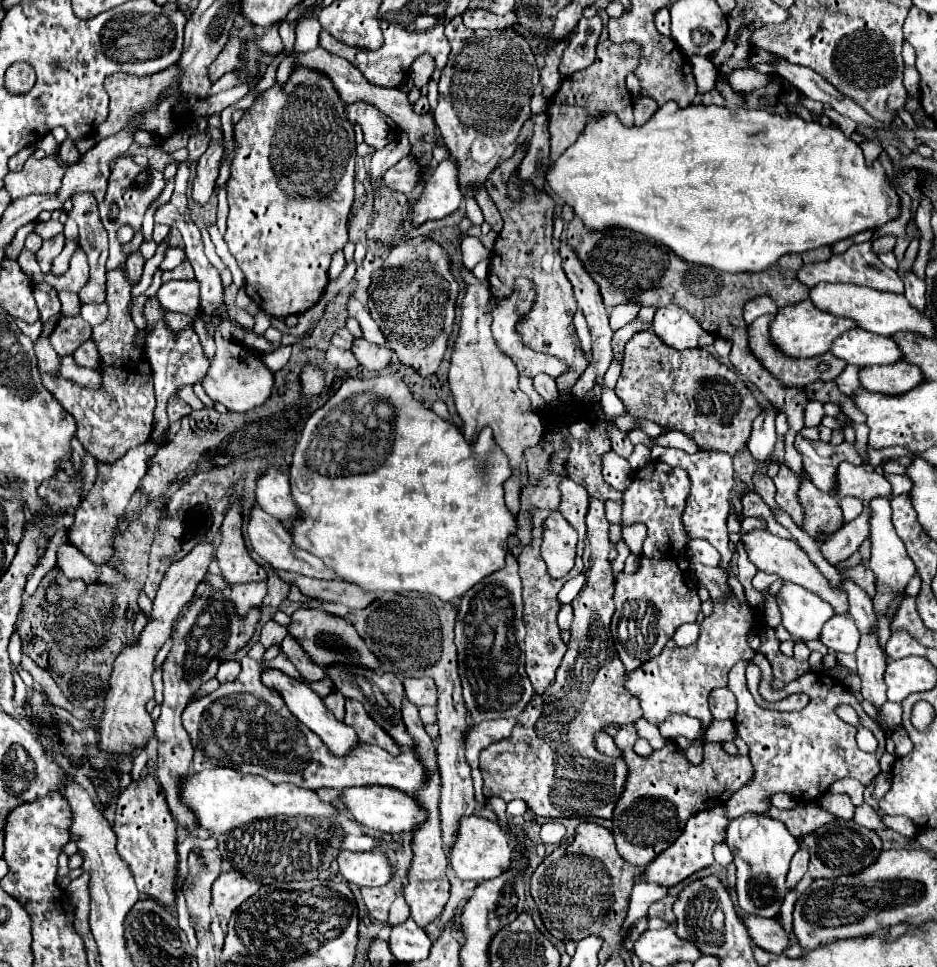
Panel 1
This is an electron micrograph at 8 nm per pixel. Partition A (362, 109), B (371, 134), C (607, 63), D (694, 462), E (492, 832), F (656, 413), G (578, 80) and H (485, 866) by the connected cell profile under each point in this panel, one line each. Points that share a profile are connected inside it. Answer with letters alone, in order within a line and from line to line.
A B
C G
D
E H
F

